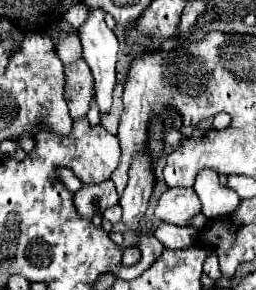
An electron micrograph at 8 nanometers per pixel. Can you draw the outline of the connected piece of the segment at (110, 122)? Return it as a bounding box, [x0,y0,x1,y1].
[102,83,122,135]

